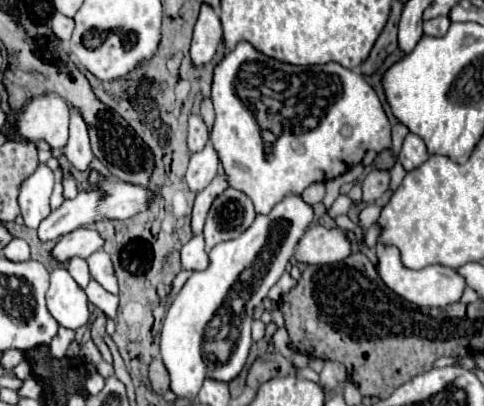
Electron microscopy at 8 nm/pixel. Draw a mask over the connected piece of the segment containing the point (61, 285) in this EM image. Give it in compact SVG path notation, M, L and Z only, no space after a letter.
M57 268L51 272L47 306L61 326L73 330L85 326L91 316L85 290L71 278L65 268Z

